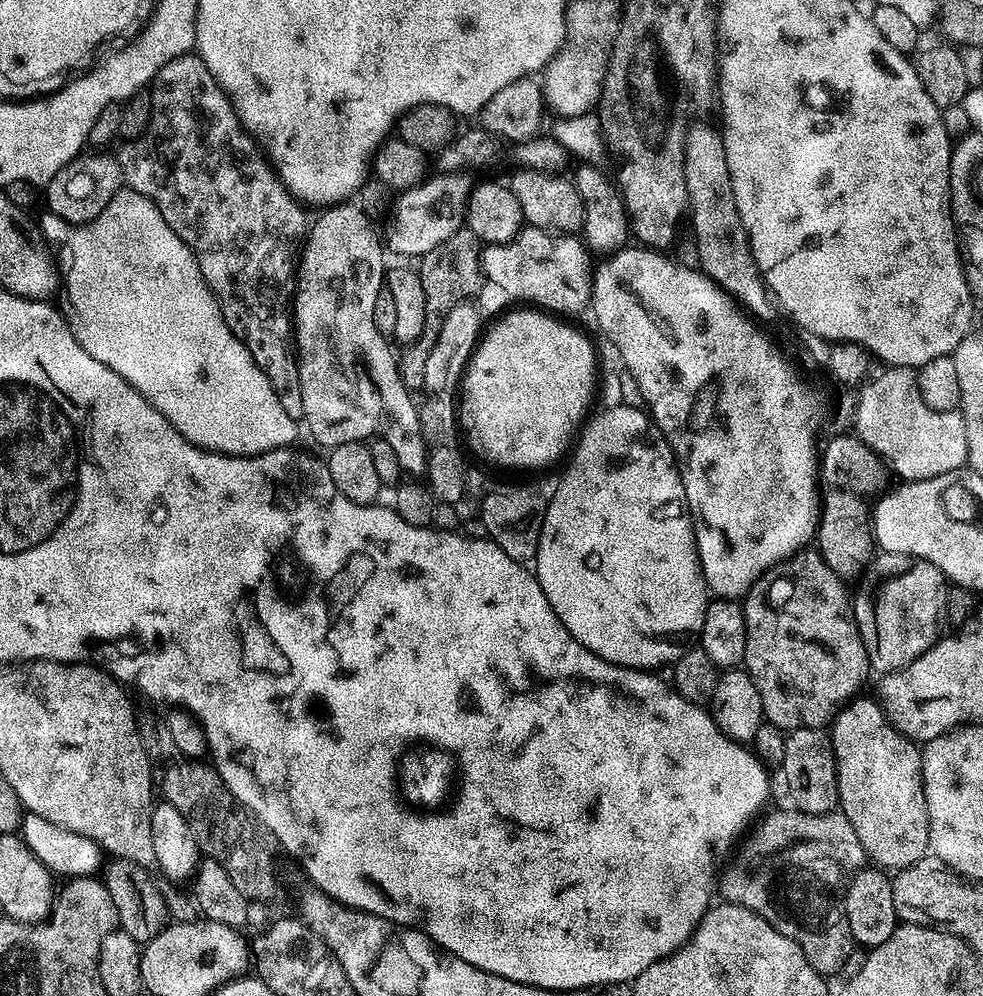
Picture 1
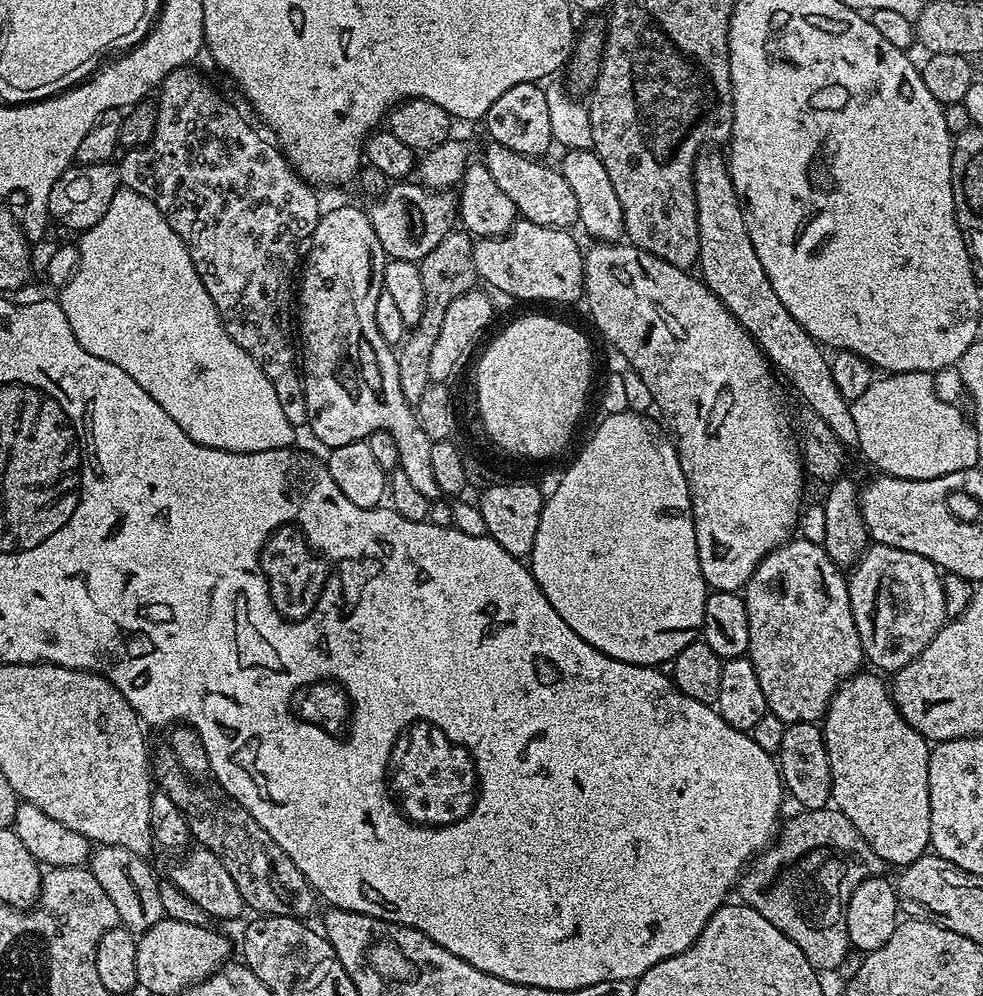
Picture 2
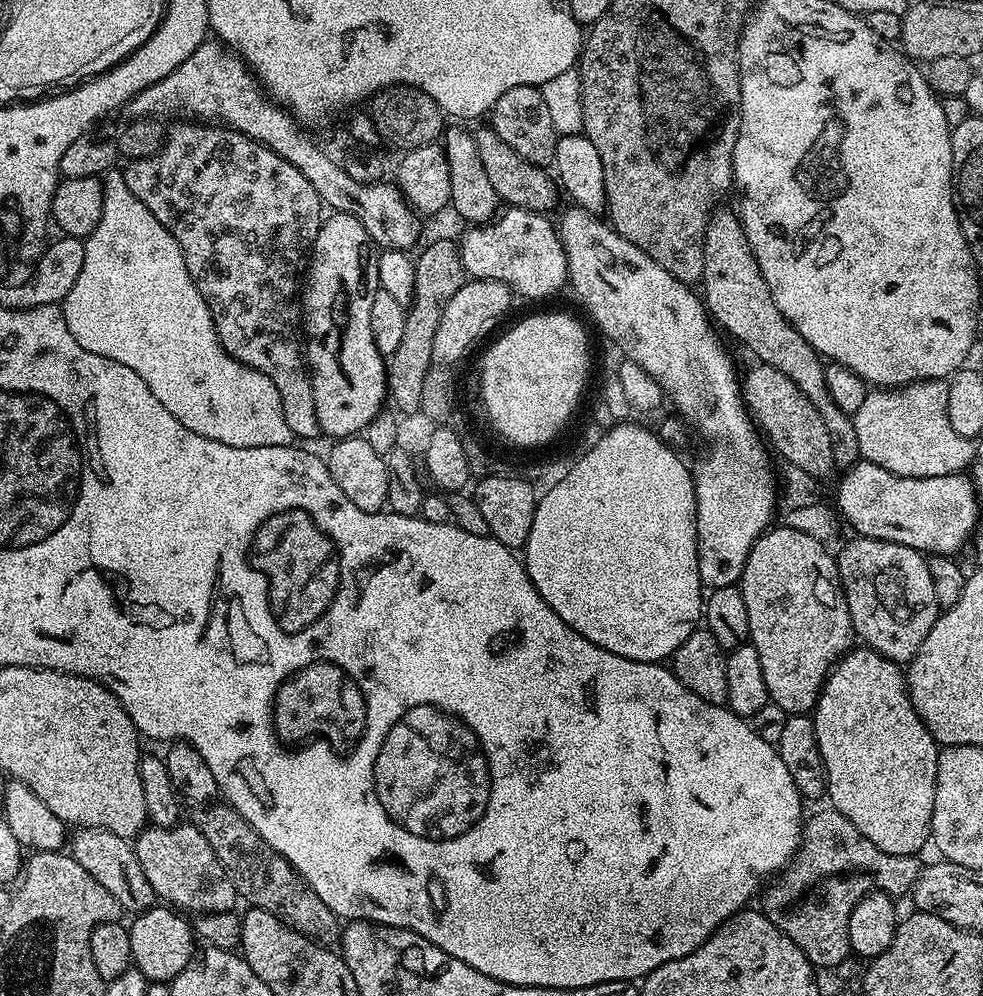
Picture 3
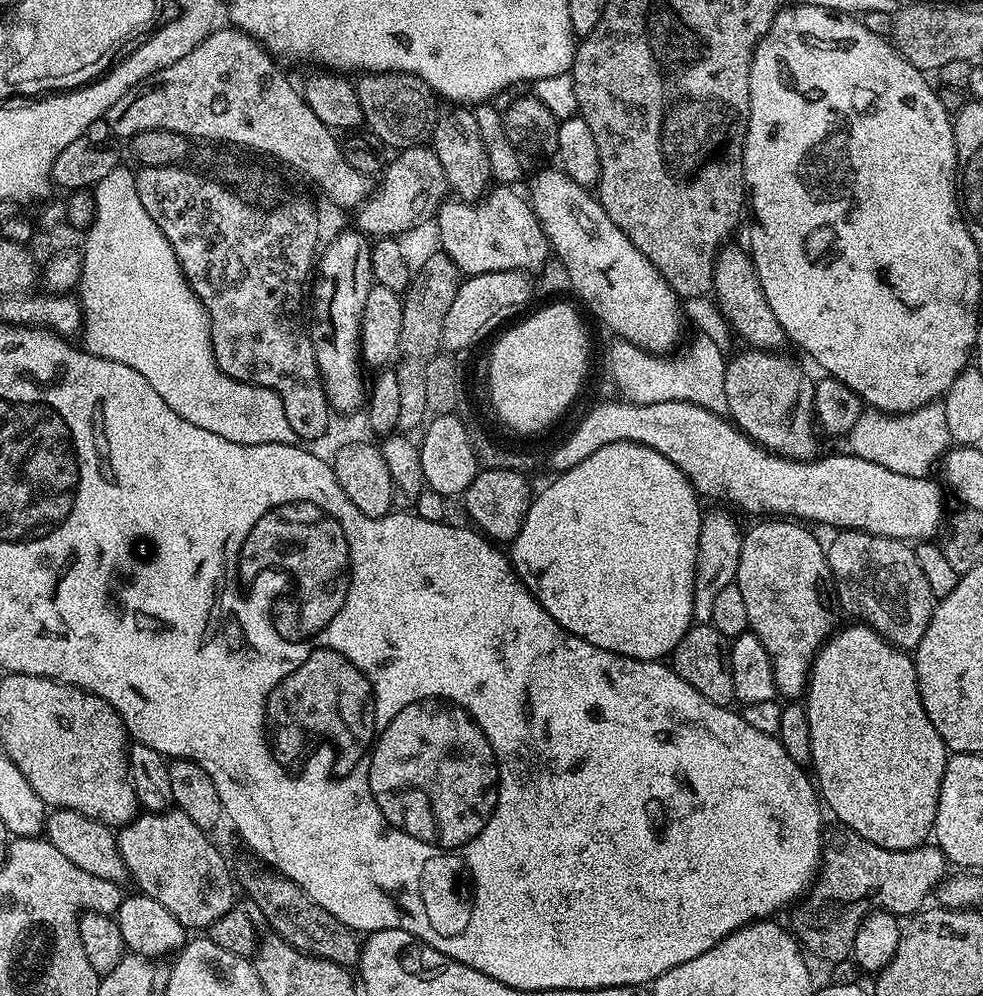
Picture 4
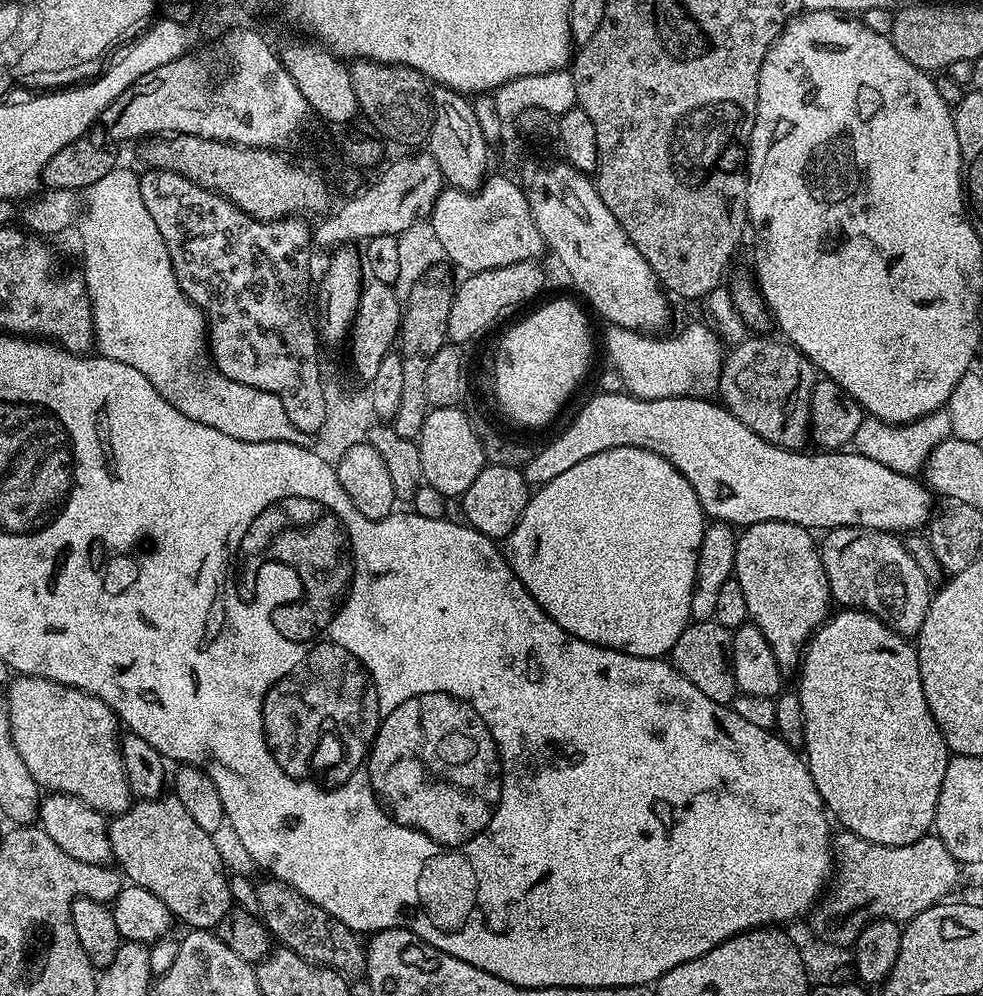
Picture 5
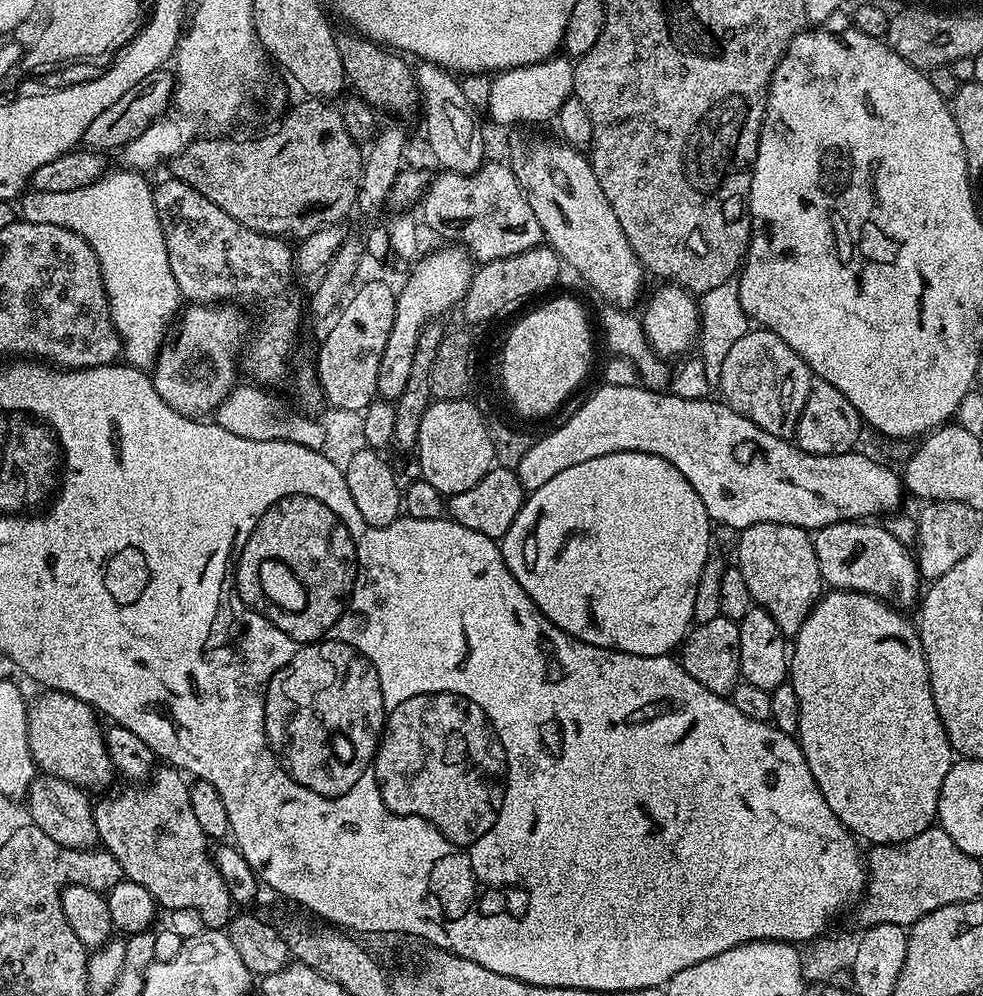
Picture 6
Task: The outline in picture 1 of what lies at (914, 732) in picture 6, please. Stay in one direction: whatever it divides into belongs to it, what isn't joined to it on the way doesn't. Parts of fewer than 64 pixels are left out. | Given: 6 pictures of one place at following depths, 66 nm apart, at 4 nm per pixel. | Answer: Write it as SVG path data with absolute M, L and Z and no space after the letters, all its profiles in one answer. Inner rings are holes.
M856 698L845 704L844 707L836 713L830 724L832 749L834 750L834 758L836 759L836 781L838 782L838 794L840 795L838 808L850 822L850 826L854 826L854 834L858 834L858 842L862 842L865 857L867 857L875 867L881 870L909 868L912 864L917 864L917 862L929 851L928 815L926 814L924 775L920 772L920 757L922 752L918 747L917 741L909 740L907 736L903 736L898 729L892 727L892 725L888 723L888 719L884 716L884 711L880 709L880 705L875 699L860 699L861 698Z

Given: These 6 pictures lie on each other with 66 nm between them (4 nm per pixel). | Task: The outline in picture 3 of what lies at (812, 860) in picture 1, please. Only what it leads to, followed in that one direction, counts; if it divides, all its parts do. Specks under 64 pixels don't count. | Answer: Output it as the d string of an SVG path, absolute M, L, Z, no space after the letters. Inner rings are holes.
M827 811L807 817L800 848L793 856L792 863L763 889L759 907L766 919L774 922L774 926L778 926L778 930L782 930L782 934L786 934L786 938L790 938L794 946L806 954L813 966L835 970L852 952L850 914L854 914L854 906L858 906L862 897L875 891L886 892L893 898L907 897L920 876L922 864L919 864L916 856L886 854L886 850L878 850L874 842L854 830L852 823L841 812Z

